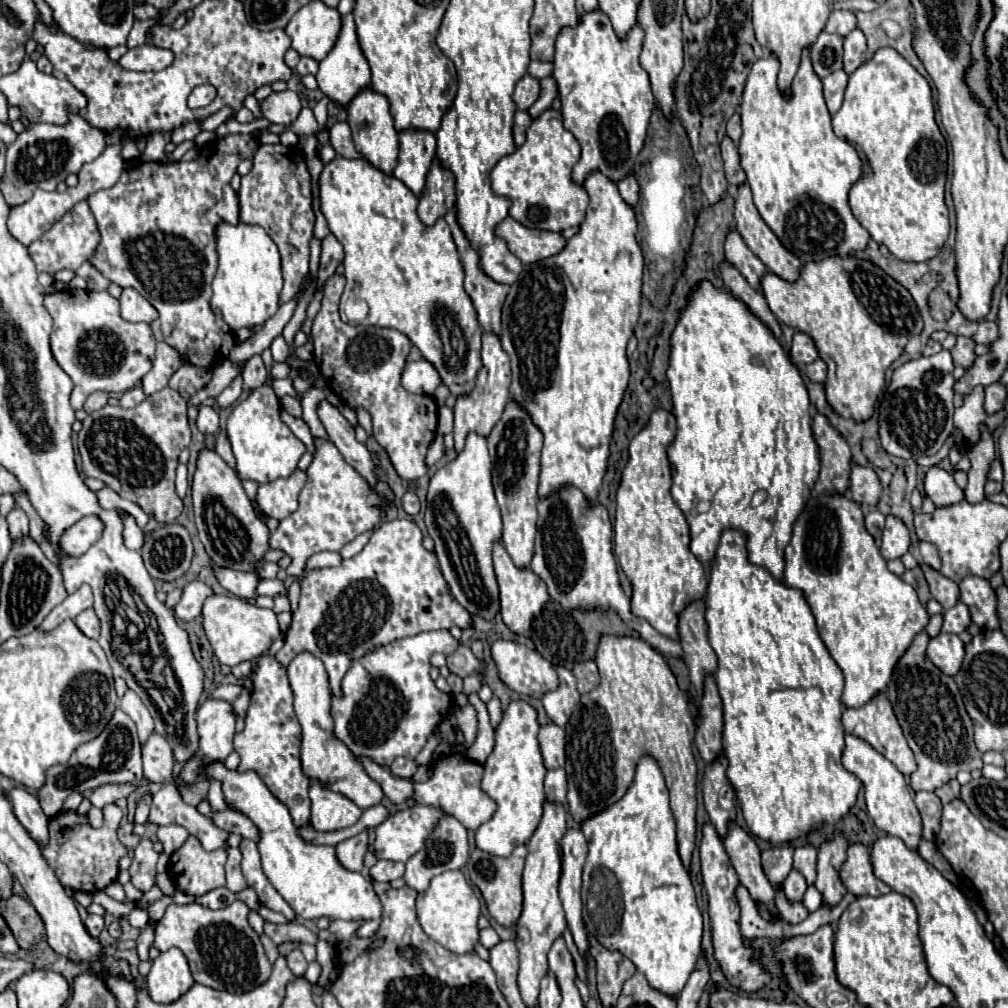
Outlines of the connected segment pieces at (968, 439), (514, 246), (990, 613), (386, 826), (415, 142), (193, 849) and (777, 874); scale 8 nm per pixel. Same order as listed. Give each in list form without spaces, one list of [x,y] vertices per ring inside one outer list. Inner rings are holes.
[[[975,387],[967,399],[963,399],[963,407],[955,409],[955,427],[959,427],[965,435],[963,447],[969,447],[979,439],[979,425],[987,423],[987,427],[993,431],[997,425],[1001,425],[1005,419],[1005,411],[999,411],[995,415],[985,415],[983,411],[983,387]]]
[[[505,217],[495,227],[495,235],[501,237],[507,243],[509,251],[517,255],[523,263],[535,263],[545,257],[551,257],[559,253],[565,245],[561,233],[529,229],[519,221],[515,221],[513,217]]]
[[[967,575],[959,583],[959,601],[969,607],[971,621],[981,629],[999,627],[999,619],[995,611],[995,591],[985,577]]]
[[[413,805],[409,809],[397,811],[395,815],[387,817],[375,831],[375,843],[371,845],[371,851],[377,859],[389,859],[389,861],[407,861],[413,857],[419,849],[425,847],[425,841],[431,837],[435,825],[445,817],[445,813],[437,807],[427,805]]]
[[[405,129],[399,133],[399,157],[393,175],[415,195],[423,191],[425,175],[435,157],[435,135],[431,131]]]
[[[193,835],[171,855],[171,873],[177,889],[191,893],[195,897],[205,895],[211,889],[225,885],[225,865],[227,853],[205,851]]]
[[[775,845],[761,855],[763,871],[773,885],[781,885],[793,867],[793,845]]]

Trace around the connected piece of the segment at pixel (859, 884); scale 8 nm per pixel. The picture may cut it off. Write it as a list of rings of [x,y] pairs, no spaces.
[[[851,843],[847,847],[847,861],[841,865],[841,881],[853,895],[883,895],[891,889],[873,875],[869,861],[869,849],[863,843]]]

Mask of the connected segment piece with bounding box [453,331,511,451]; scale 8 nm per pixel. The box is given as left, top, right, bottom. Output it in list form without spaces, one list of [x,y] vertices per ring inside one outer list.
[[[483,331],[481,335],[481,363],[483,367],[477,371],[475,387],[467,395],[457,395],[453,413],[455,413],[455,451],[463,449],[465,437],[471,431],[477,431],[481,435],[489,435],[491,427],[499,421],[499,415],[503,413],[503,407],[509,399],[509,387],[511,387],[511,367],[509,367],[509,355],[501,349],[499,337],[491,331]]]

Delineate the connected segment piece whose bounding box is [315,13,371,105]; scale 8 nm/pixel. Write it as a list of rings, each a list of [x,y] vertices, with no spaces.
[[[353,13],[343,15],[343,23],[341,23],[341,33],[339,39],[335,43],[335,47],[329,51],[329,55],[319,61],[319,71],[317,71],[317,85],[319,89],[337,105],[347,105],[361,89],[365,89],[371,83],[371,71],[369,71],[369,63],[359,47],[359,39],[355,33],[355,21],[353,21]]]

